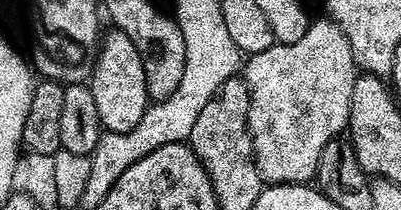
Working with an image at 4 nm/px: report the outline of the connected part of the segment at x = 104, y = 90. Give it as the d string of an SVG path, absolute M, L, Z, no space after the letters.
M109 28L106 34L104 31L87 85L91 96L95 96L95 108L102 127L111 133L129 132L135 128L151 103L139 48L135 48L133 41L116 28Z

